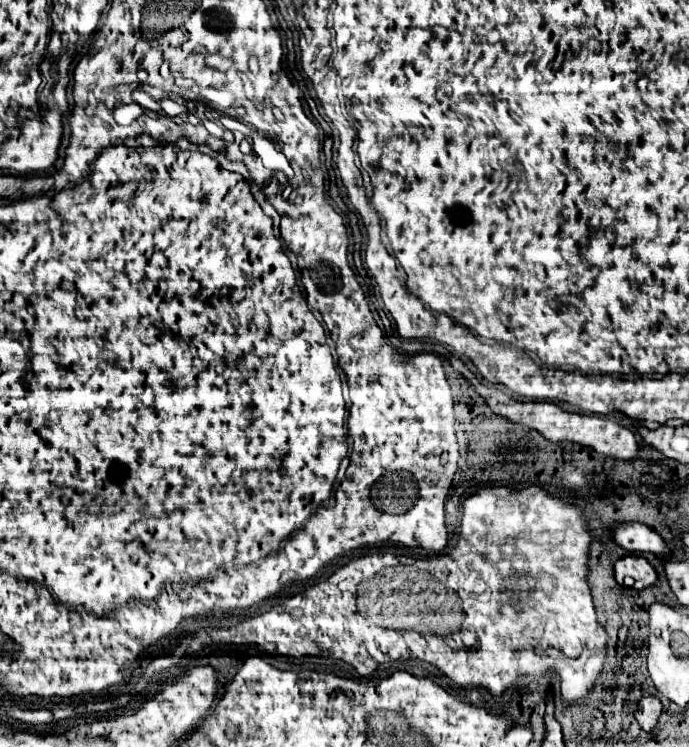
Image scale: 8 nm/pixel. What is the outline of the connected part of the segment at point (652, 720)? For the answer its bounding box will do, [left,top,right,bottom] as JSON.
[635,695,661,731]

